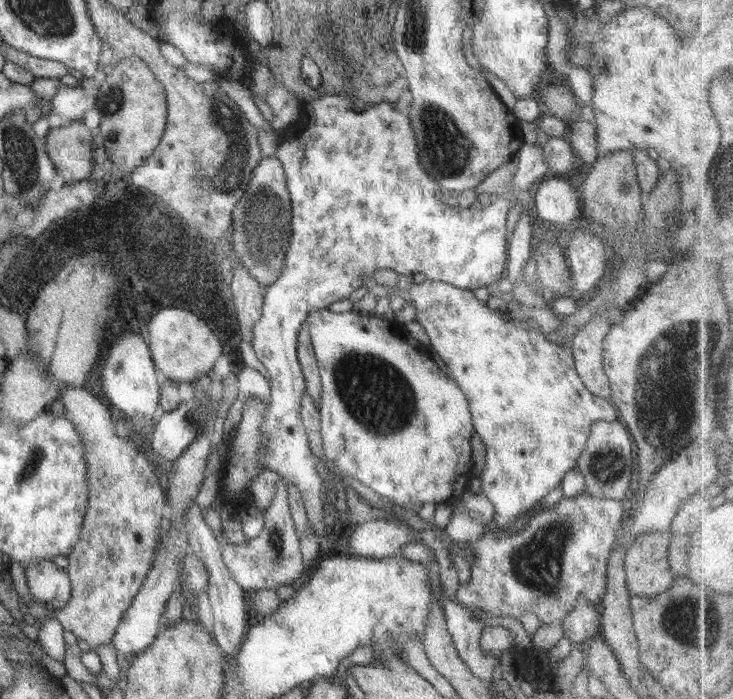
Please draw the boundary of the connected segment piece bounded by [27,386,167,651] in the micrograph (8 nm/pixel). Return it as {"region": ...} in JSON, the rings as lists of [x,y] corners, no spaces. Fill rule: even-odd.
{"region":[[[61,386],[59,401],[64,404],[63,417],[75,426],[84,450],[90,497],[88,497],[85,518],[81,525],[80,540],[67,555],[69,565],[65,571],[69,574],[71,582],[70,600],[66,606],[56,610],[48,609],[44,602],[34,600],[27,611],[37,620],[46,616],[56,617],[65,630],[87,642],[91,651],[96,651],[98,646],[104,646],[114,638],[116,627],[123,619],[126,610],[130,608],[132,599],[144,584],[148,572],[152,570],[154,554],[163,532],[160,529],[160,523],[164,518],[163,508],[166,508],[167,498],[164,488],[160,486],[158,465],[134,443],[117,436],[109,409],[98,396],[90,394],[85,388]]]}

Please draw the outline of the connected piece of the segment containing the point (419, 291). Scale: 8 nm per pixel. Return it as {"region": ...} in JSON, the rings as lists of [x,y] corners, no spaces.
{"region":[[[426,278],[421,284],[412,283],[408,288],[408,294],[412,298],[413,306],[416,308],[416,322],[419,322],[426,330],[430,338],[430,351],[438,353],[442,362],[447,364],[447,373],[456,382],[456,385],[462,390],[468,402],[469,412],[472,416],[473,425],[476,434],[482,439],[486,447],[486,462],[481,472],[476,471],[474,476],[480,480],[482,495],[487,496],[494,506],[495,516],[490,529],[510,532],[510,527],[514,527],[514,522],[528,514],[529,508],[534,508],[538,502],[543,501],[550,490],[561,486],[564,475],[574,469],[578,458],[582,455],[586,444],[588,443],[592,425],[599,421],[615,422],[620,419],[616,406],[612,402],[592,394],[586,389],[583,381],[578,377],[574,366],[572,348],[568,344],[558,345],[546,339],[546,336],[540,330],[534,328],[524,328],[522,322],[514,322],[504,316],[504,313],[492,310],[486,303],[478,300],[474,291],[456,288],[455,286],[440,282],[431,281]]]}

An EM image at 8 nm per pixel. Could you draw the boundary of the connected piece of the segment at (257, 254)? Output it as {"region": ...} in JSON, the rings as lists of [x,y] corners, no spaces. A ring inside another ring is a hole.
{"region":[[[275,155],[263,156],[254,167],[253,174],[246,192],[232,210],[231,240],[242,264],[251,269],[260,284],[268,287],[276,282],[285,266],[284,252],[291,235],[292,202],[285,170]]]}

